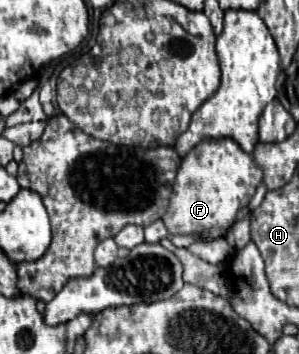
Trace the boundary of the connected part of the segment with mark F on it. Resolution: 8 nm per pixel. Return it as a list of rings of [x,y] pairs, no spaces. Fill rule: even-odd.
[[[206,139],[182,159],[170,205],[162,221],[172,235],[208,233],[208,239],[224,237],[234,223],[236,211],[248,205],[260,183],[262,169],[254,163],[252,155],[238,147],[238,143],[232,139]]]

